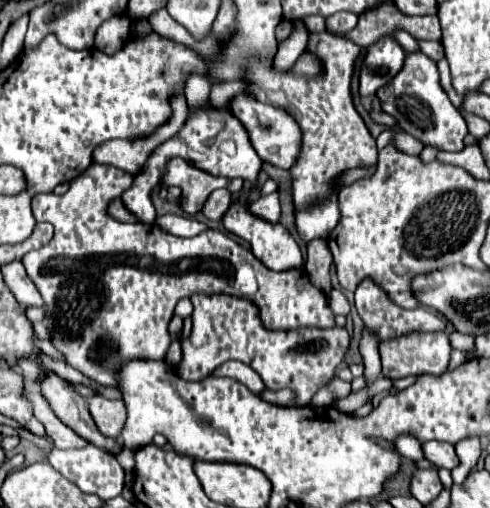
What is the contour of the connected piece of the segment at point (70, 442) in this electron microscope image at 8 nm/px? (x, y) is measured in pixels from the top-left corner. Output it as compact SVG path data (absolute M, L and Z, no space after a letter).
M26 391L26 399L34 405L34 415L46 427L46 433L54 439L54 445L58 449L82 449L82 445L88 445L86 439L82 439L76 431L72 431L68 425L64 425L52 413L48 401L40 393L28 393Z

